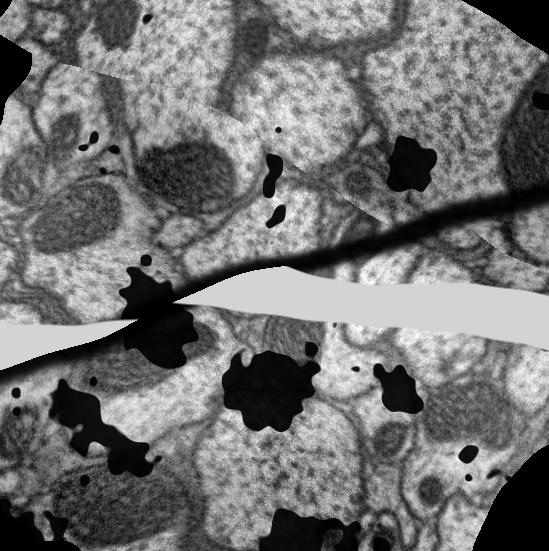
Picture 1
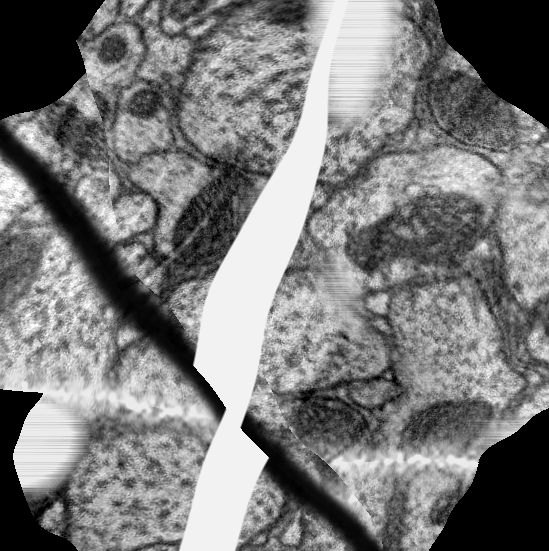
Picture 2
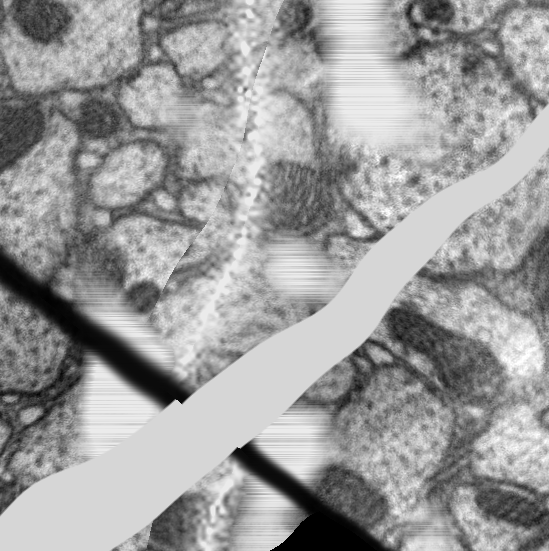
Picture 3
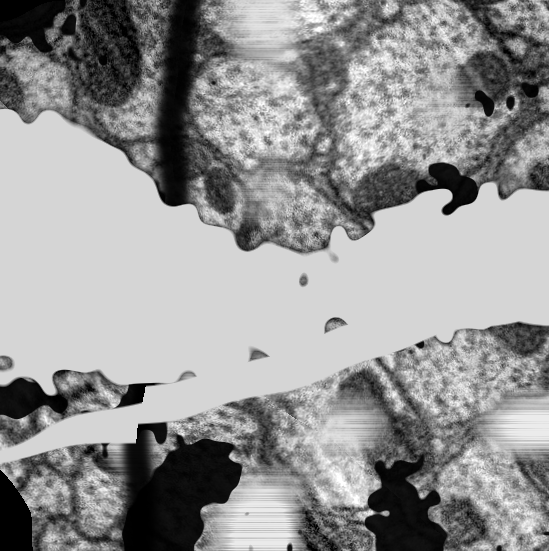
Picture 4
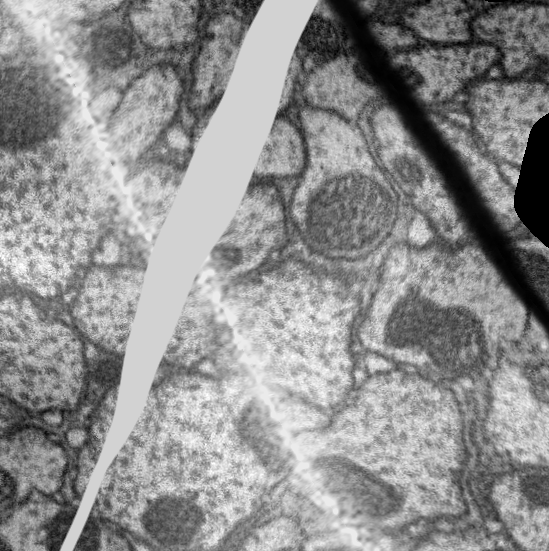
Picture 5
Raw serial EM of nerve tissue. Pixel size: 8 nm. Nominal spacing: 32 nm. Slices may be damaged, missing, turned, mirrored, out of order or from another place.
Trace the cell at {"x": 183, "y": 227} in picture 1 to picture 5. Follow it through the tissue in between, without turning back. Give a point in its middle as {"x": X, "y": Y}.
{"x": 301, "y": 417}

